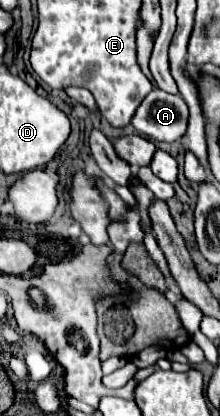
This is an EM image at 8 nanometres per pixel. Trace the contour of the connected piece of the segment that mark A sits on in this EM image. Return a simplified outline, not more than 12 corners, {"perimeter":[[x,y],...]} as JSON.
{"perimeter":[[154,87],[132,125],[154,141],[186,135],[188,105],[182,95]]}

